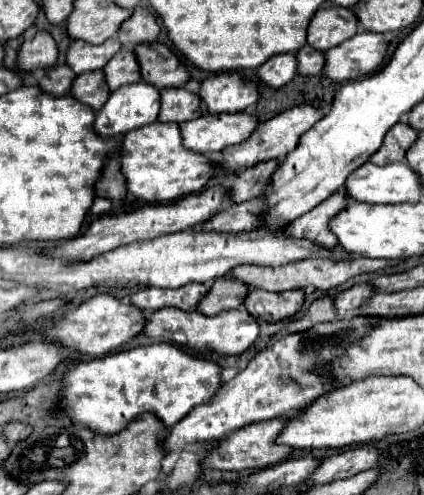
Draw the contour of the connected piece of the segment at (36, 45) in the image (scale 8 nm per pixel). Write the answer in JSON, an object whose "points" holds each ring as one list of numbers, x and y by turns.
{"points":[[38,31,32,41,24,41,18,53,18,69,36,71,48,69,58,59,58,47,48,31]]}

